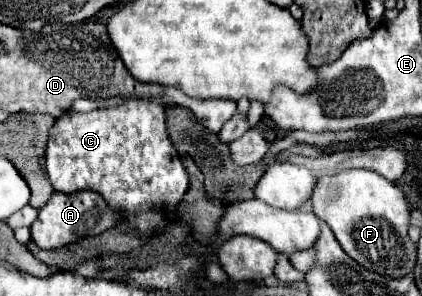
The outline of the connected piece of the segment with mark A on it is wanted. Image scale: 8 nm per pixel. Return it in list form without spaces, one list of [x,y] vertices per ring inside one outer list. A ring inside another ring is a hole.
[[[89,190],[75,192],[75,194],[53,192],[49,202],[39,210],[37,220],[31,224],[31,240],[43,250],[61,248],[61,246],[77,242],[85,236],[95,236],[95,234],[109,230],[111,226],[117,224],[115,218],[117,218],[117,214],[109,210],[105,200],[97,192],[89,192]]]

